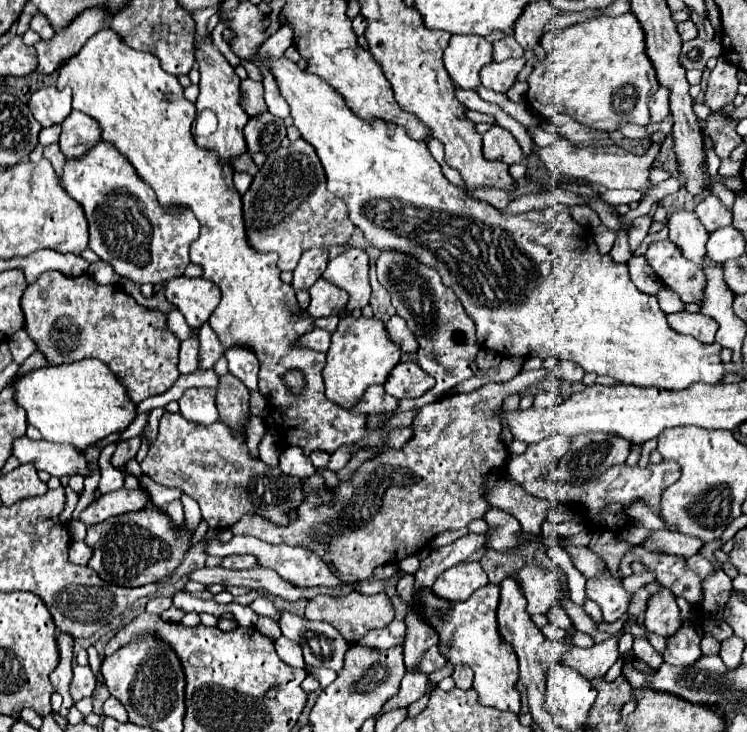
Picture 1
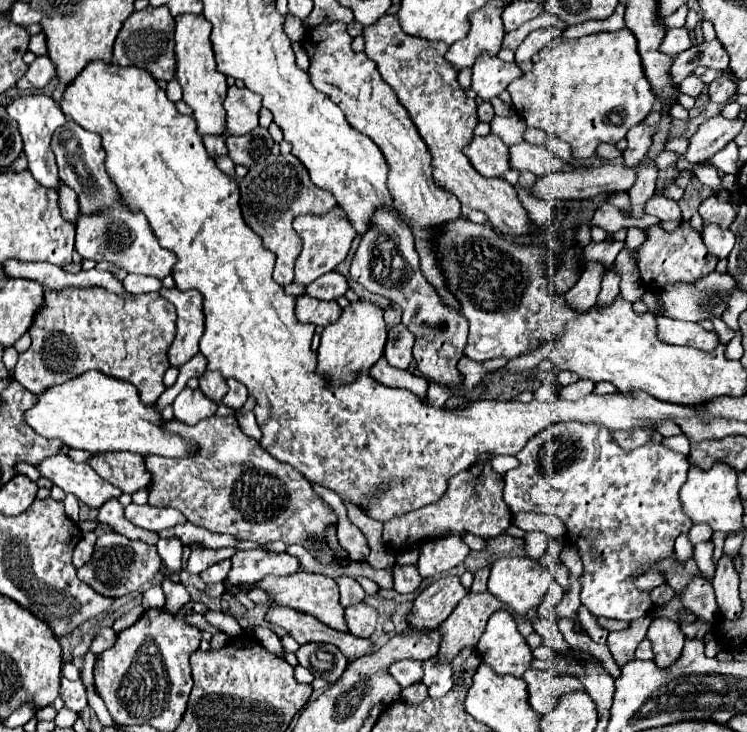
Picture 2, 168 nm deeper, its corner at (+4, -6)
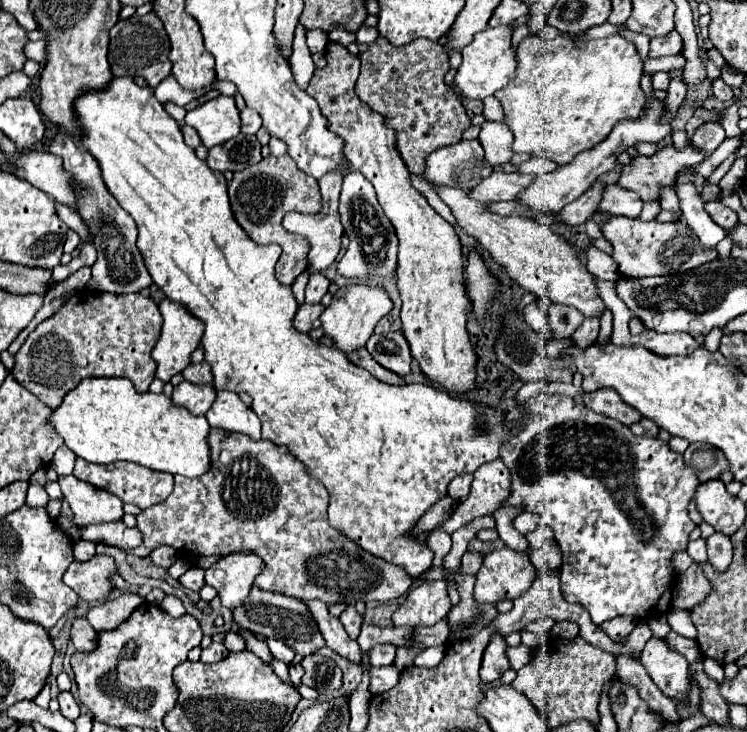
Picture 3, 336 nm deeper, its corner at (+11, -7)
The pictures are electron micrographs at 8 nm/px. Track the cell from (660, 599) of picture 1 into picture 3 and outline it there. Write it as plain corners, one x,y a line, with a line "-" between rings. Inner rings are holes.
653,636
647,640
639,660
665,696
673,700
685,696
685,688
689,688
689,664
683,654
677,654
665,640

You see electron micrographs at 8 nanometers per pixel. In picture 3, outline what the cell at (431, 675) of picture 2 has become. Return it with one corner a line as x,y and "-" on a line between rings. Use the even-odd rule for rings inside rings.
435,646
435,648
429,648
423,654
419,654
419,658
415,660
415,666
435,668
435,666
439,666
443,662
443,658
445,658
445,646

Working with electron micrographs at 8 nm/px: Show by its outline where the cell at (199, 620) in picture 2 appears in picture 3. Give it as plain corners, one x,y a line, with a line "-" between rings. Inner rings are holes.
229,630
229,632
223,634
223,644
225,644
227,650
231,650
231,652
239,652
239,650
245,648
243,638
241,638
237,632
233,632
233,630

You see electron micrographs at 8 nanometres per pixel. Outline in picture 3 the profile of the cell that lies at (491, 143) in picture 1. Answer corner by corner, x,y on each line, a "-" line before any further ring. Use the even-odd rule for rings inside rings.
461,140
429,154
425,176
429,182
443,186
475,188
483,178
491,176
493,166
485,160
479,140

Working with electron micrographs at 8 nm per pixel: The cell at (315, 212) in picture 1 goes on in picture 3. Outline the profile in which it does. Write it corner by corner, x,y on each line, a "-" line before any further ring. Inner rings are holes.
289,154
267,156
259,164
249,166
233,176
233,180
229,182
229,198
235,220
257,244
279,244
283,248
283,254
275,268
275,276
283,286
291,286
293,280
305,270
305,252
309,250
309,244
305,244
305,240
299,240
299,236
285,232
281,220
291,210
303,214
313,214
321,210
317,180
305,176
297,168
297,164
293,164
293,158

